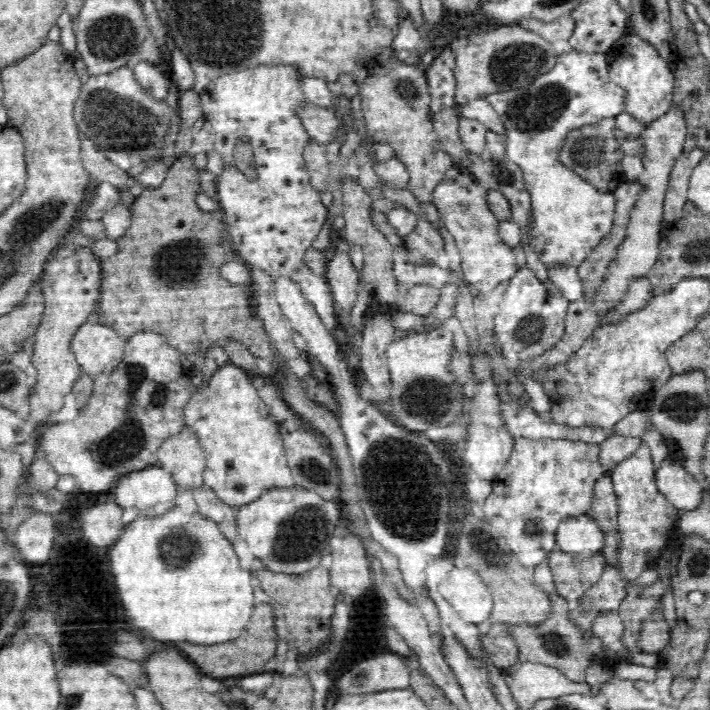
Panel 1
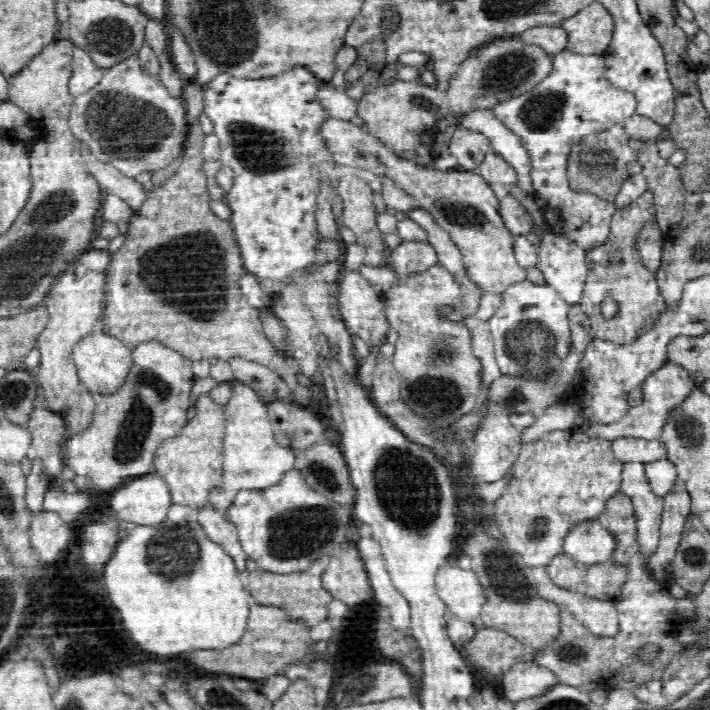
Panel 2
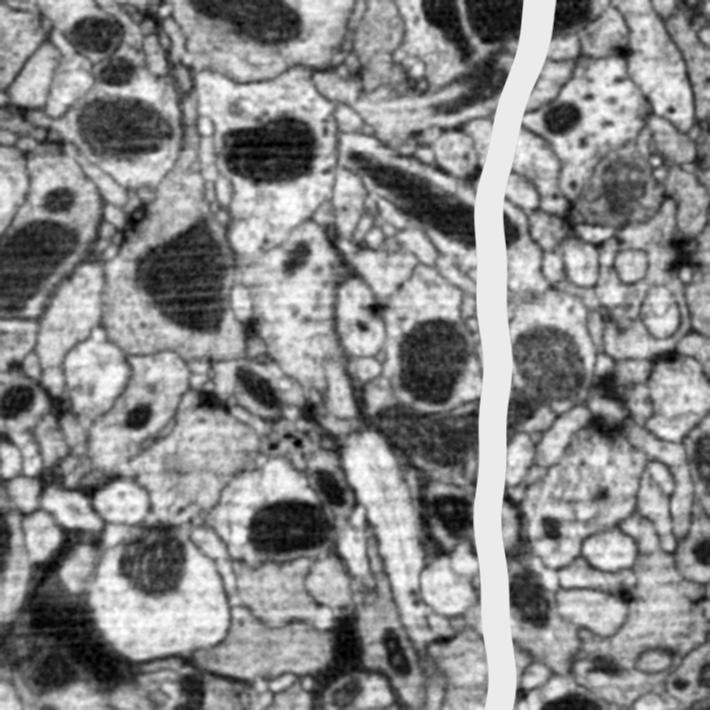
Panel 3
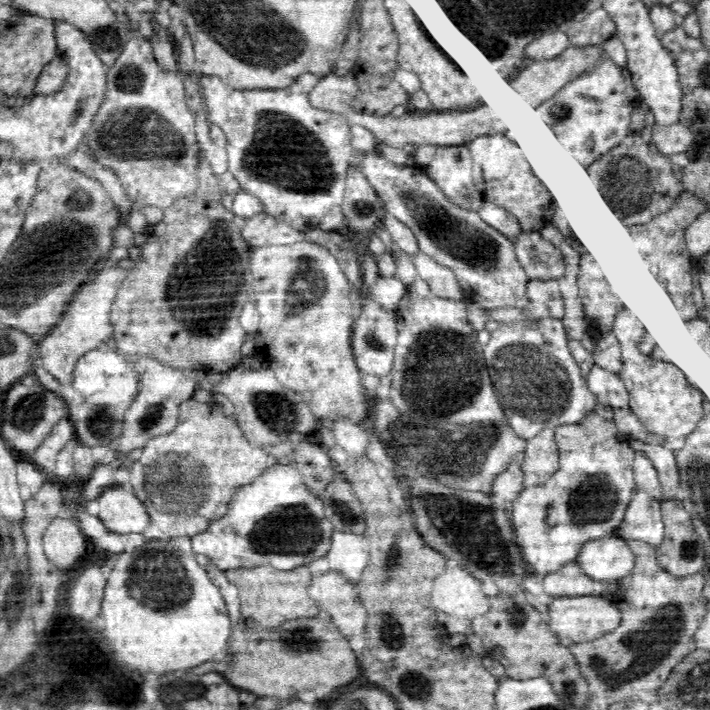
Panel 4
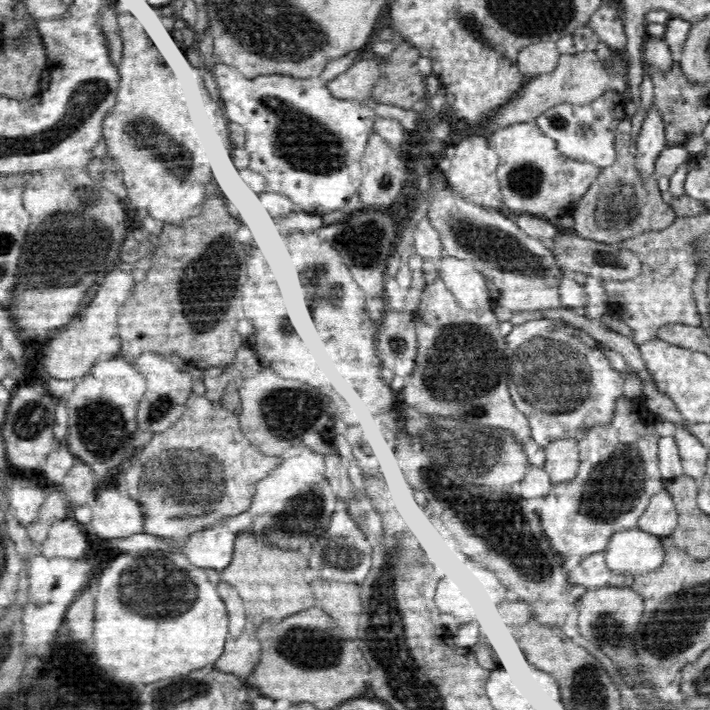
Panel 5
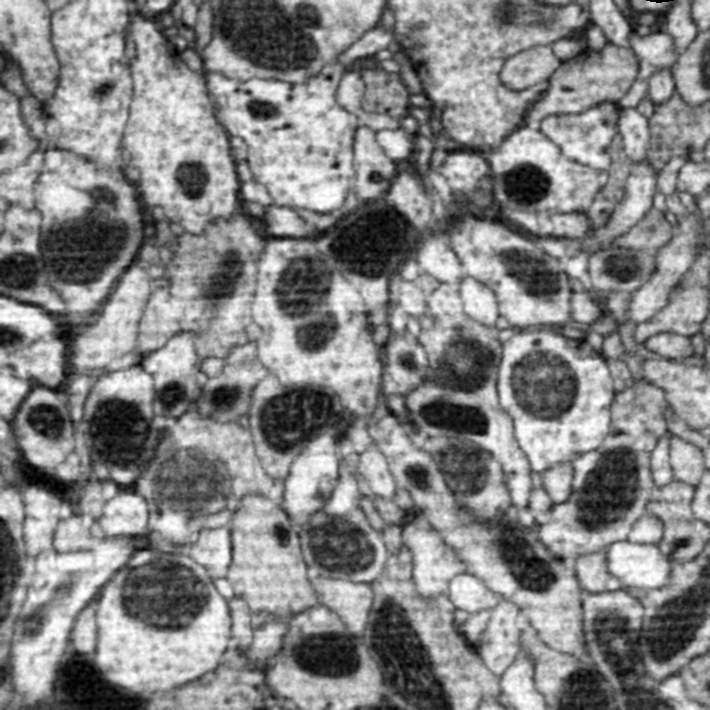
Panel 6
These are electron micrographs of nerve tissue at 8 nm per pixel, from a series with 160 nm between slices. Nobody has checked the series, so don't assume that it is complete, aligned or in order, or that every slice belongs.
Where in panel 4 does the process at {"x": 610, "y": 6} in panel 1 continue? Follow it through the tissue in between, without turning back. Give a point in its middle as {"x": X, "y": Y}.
{"x": 596, "y": 30}

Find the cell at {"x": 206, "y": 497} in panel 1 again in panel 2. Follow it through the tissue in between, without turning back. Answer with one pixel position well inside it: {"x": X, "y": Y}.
{"x": 217, "y": 526}

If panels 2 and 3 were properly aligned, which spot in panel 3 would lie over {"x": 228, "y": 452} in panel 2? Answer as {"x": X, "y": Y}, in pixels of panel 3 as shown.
{"x": 217, "y": 451}

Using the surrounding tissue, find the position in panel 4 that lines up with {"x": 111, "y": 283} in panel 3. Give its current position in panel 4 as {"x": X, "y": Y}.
{"x": 115, "y": 289}

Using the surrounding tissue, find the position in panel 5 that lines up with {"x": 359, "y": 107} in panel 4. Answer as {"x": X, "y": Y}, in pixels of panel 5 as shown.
{"x": 379, "y": 93}

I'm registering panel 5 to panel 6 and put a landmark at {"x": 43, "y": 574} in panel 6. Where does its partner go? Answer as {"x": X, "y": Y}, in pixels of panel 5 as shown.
{"x": 35, "y": 579}

